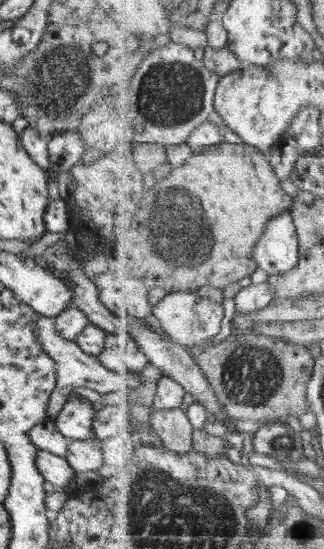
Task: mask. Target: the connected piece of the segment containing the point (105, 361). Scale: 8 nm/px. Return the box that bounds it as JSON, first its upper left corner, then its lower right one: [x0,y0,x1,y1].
[96,333,150,374]

